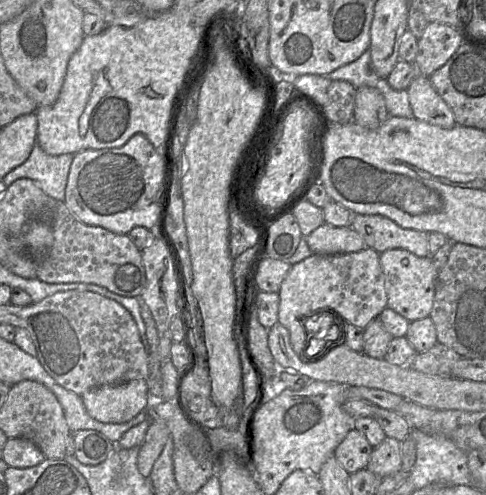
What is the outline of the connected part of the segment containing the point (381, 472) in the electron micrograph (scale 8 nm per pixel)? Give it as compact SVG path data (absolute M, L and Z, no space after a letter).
M386 437L377 447L373 448L366 469L384 478L395 474L401 468L401 442Z

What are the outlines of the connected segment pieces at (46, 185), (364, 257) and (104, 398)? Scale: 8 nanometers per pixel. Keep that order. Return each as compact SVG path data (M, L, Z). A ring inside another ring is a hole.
M36 143L27 160L7 173L2 182L8 187L17 179L30 179L51 198L64 201L74 155L49 155Z
M370 247L359 252L307 257L292 265L278 294L278 322L289 331L292 349L301 359L310 358L306 352L306 330L302 320L319 311L330 311L340 321L365 329L378 318L388 301L379 253Z
M135 379L122 384L102 386L84 392L81 397L88 414L102 423L126 423L147 406L149 384Z

